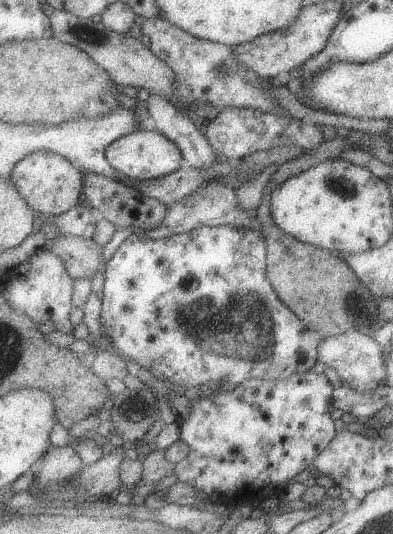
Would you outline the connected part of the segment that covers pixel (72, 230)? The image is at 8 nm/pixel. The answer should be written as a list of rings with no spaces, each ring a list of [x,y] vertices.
[[[84,203],[81,206],[72,207],[62,215],[52,217],[51,221],[58,230],[58,234],[92,239],[97,218],[98,214]]]

